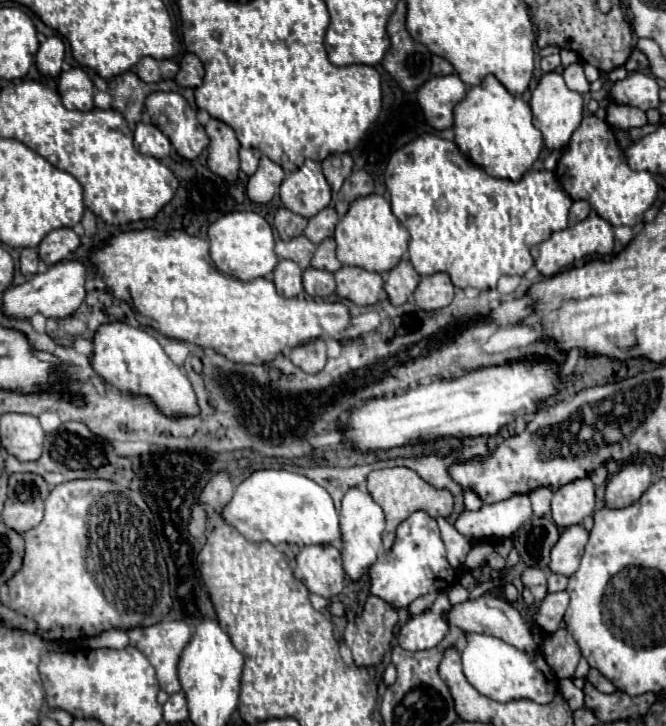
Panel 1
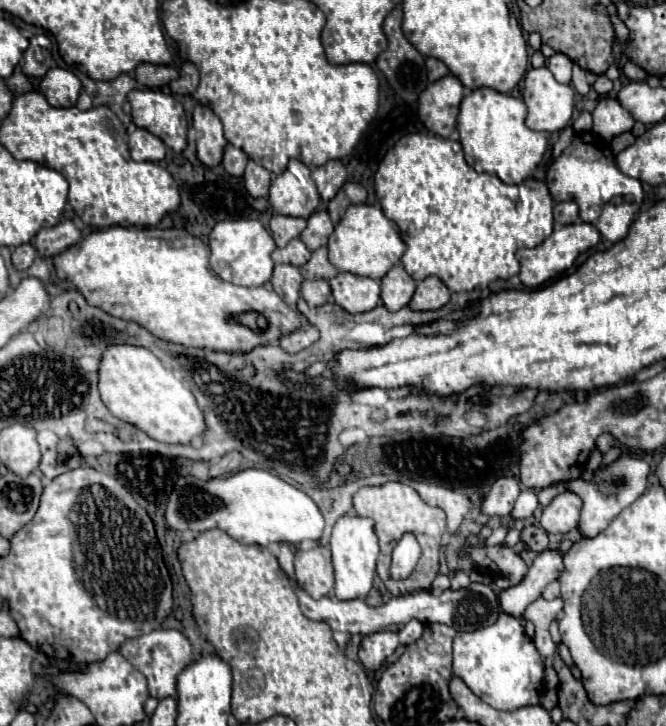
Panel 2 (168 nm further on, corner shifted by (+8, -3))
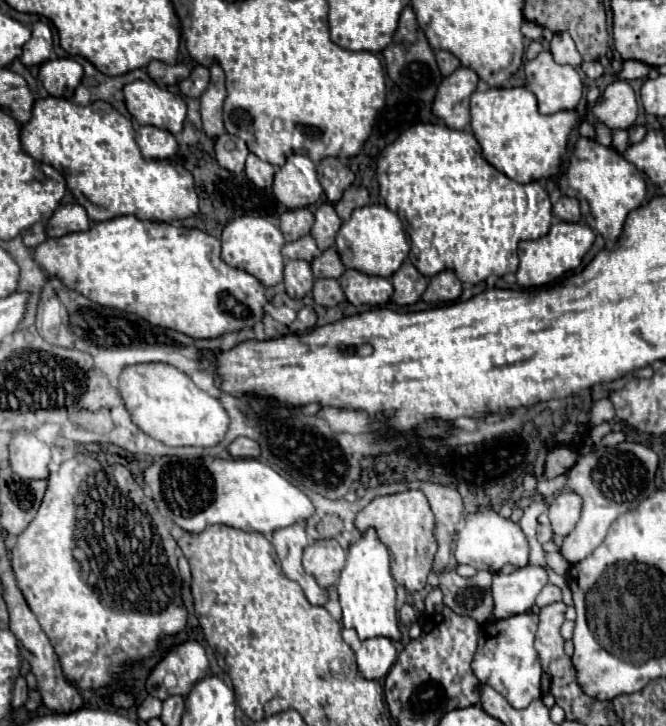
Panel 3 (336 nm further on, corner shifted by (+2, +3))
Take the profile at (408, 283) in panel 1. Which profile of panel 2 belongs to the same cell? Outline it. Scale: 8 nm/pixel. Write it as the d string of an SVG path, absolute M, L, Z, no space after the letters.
M396 265L382 279L382 301L388 311L398 311L412 299L416 289L414 279L404 271L402 265Z

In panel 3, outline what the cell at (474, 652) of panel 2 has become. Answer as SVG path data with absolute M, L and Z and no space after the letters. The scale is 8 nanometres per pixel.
M520 613L506 619L484 623L478 631L478 649L474 653L472 669L480 683L496 689L514 709L526 709L540 693L542 665L534 649L534 635L538 629L538 615Z

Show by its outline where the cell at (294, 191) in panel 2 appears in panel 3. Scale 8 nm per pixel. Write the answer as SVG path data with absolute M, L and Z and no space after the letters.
M290 155L276 171L272 191L286 209L314 205L322 195L316 165L306 155Z

